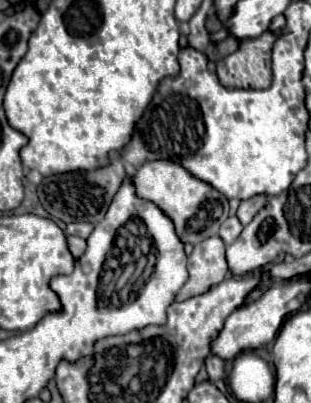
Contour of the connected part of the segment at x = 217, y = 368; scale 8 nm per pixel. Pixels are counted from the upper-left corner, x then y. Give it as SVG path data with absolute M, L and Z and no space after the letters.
M208 355L208 357L204 359L204 365L206 365L208 377L210 377L212 383L224 377L224 361L222 361L220 357L216 357L216 355Z

